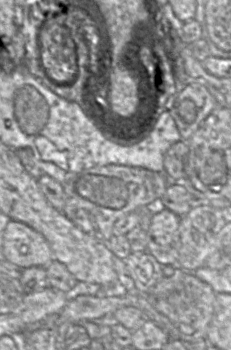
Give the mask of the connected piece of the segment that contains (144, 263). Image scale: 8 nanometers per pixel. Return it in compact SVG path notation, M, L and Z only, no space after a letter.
M148 252L131 253L123 259L140 293L149 293L163 278L163 266Z

